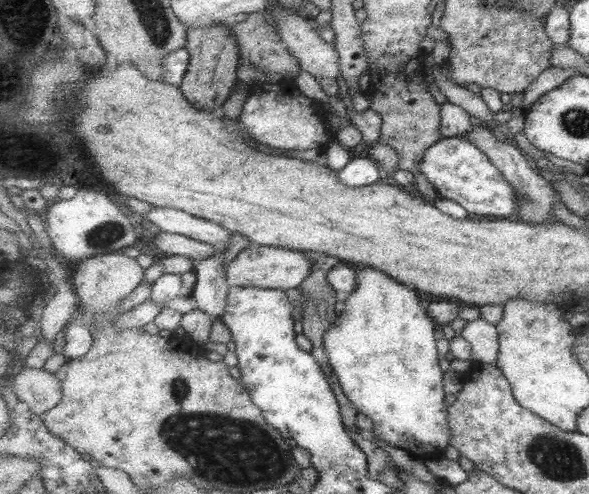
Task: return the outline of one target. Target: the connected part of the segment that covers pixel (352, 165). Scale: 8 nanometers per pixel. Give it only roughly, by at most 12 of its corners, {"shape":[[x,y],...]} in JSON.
{"shape":[[354,157],[342,170],[340,181],[350,187],[383,180],[377,162]]}

